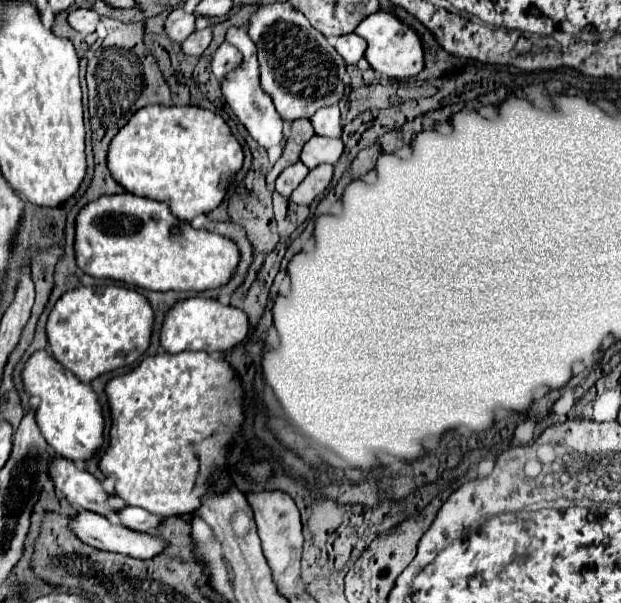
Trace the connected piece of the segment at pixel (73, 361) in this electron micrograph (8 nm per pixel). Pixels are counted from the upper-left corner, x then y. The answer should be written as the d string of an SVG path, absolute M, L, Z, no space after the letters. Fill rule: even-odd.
M78 287L60 297L48 317L48 343L54 359L84 383L132 365L150 347L154 309L148 299L128 287Z

